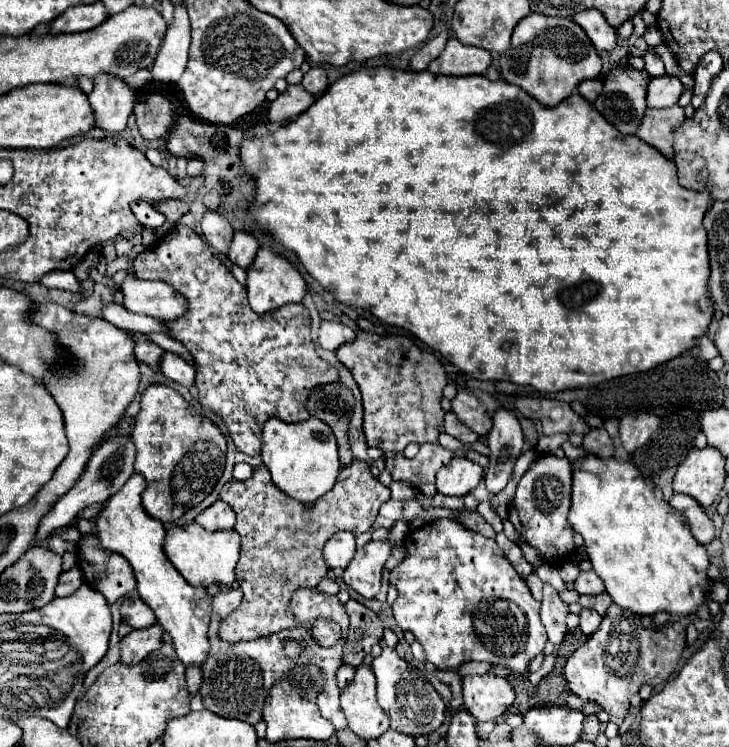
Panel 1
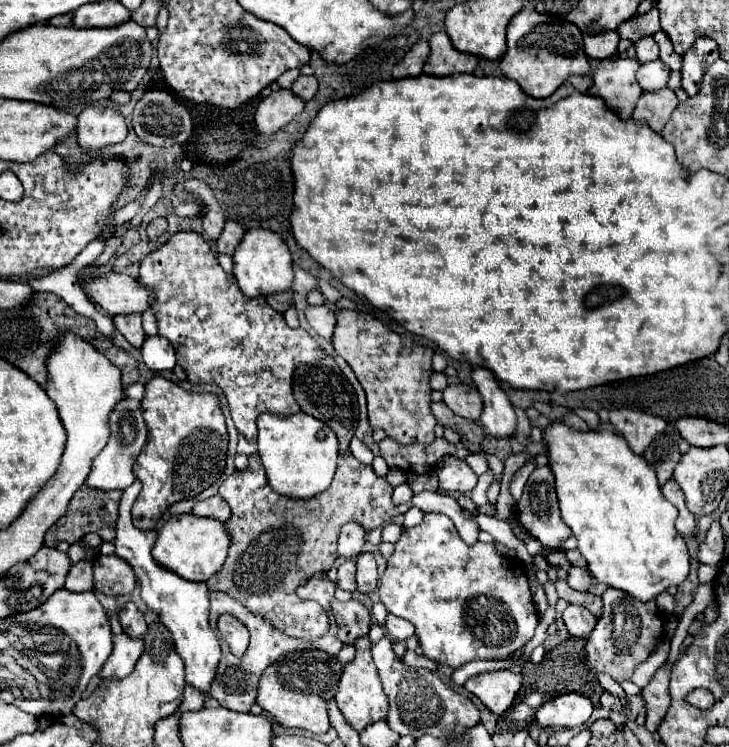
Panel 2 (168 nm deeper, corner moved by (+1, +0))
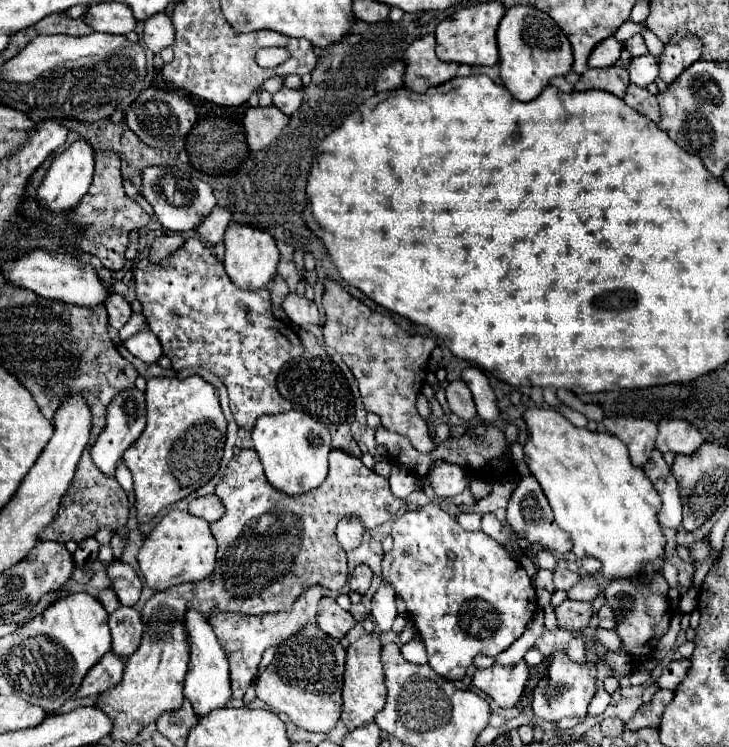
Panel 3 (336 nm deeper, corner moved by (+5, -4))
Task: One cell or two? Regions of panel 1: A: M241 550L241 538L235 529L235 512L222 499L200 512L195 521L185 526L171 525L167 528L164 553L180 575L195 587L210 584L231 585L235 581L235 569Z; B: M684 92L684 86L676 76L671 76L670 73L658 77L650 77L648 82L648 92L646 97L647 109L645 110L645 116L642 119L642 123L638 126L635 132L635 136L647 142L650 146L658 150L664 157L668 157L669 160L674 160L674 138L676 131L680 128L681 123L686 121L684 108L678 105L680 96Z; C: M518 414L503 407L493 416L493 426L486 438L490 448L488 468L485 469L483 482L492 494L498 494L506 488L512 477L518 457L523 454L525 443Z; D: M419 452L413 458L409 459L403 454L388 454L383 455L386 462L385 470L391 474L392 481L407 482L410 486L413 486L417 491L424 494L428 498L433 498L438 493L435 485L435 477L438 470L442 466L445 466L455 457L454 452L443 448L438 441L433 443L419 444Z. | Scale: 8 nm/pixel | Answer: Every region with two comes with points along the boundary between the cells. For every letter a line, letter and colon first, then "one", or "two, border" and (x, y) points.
A: two, border (195, 521), (208, 530), (234, 529)
B: two, border (677, 105), (663, 108), (647, 108)
C: one
D: one

